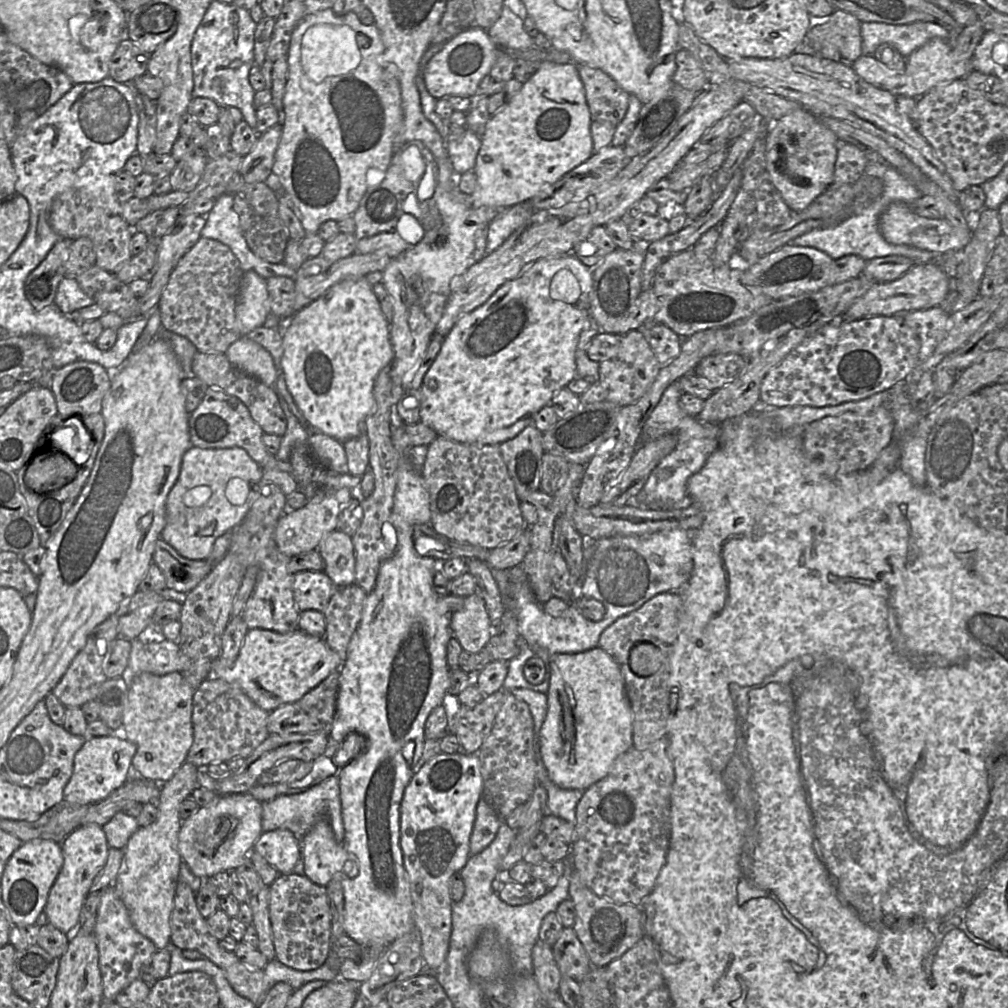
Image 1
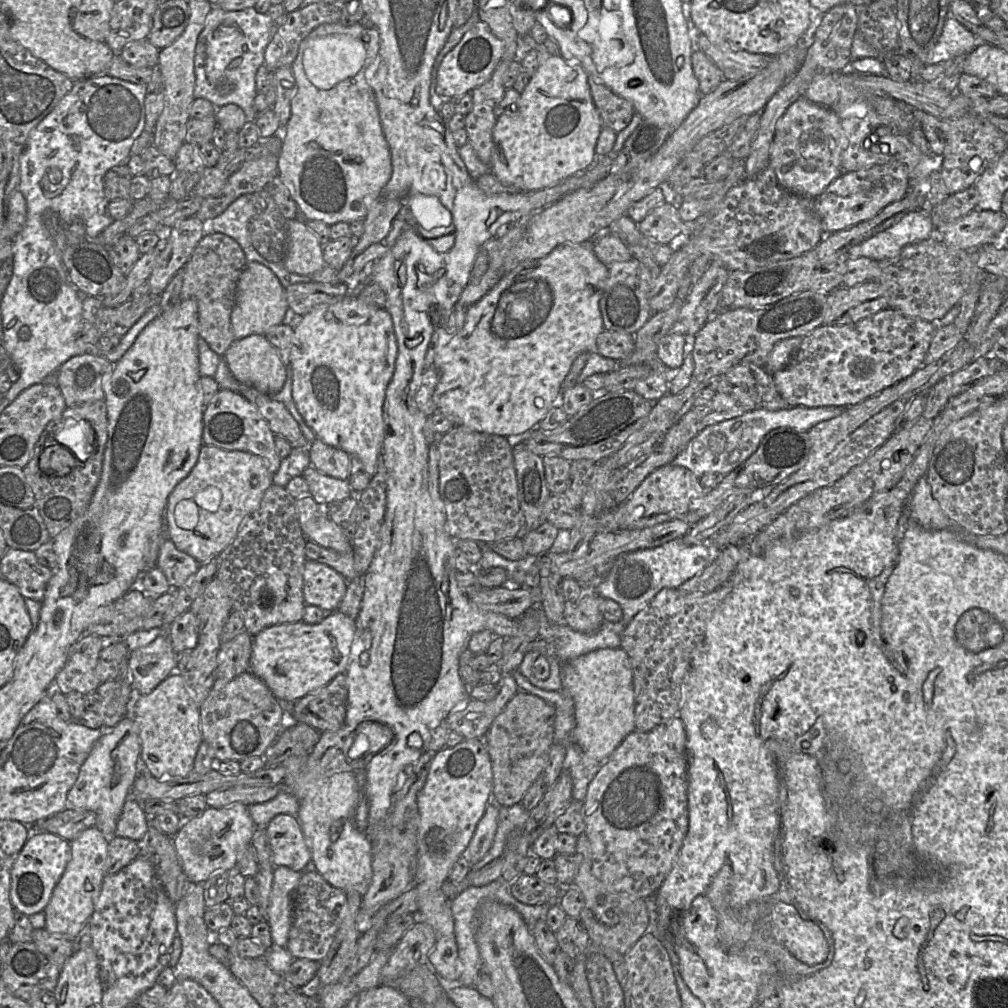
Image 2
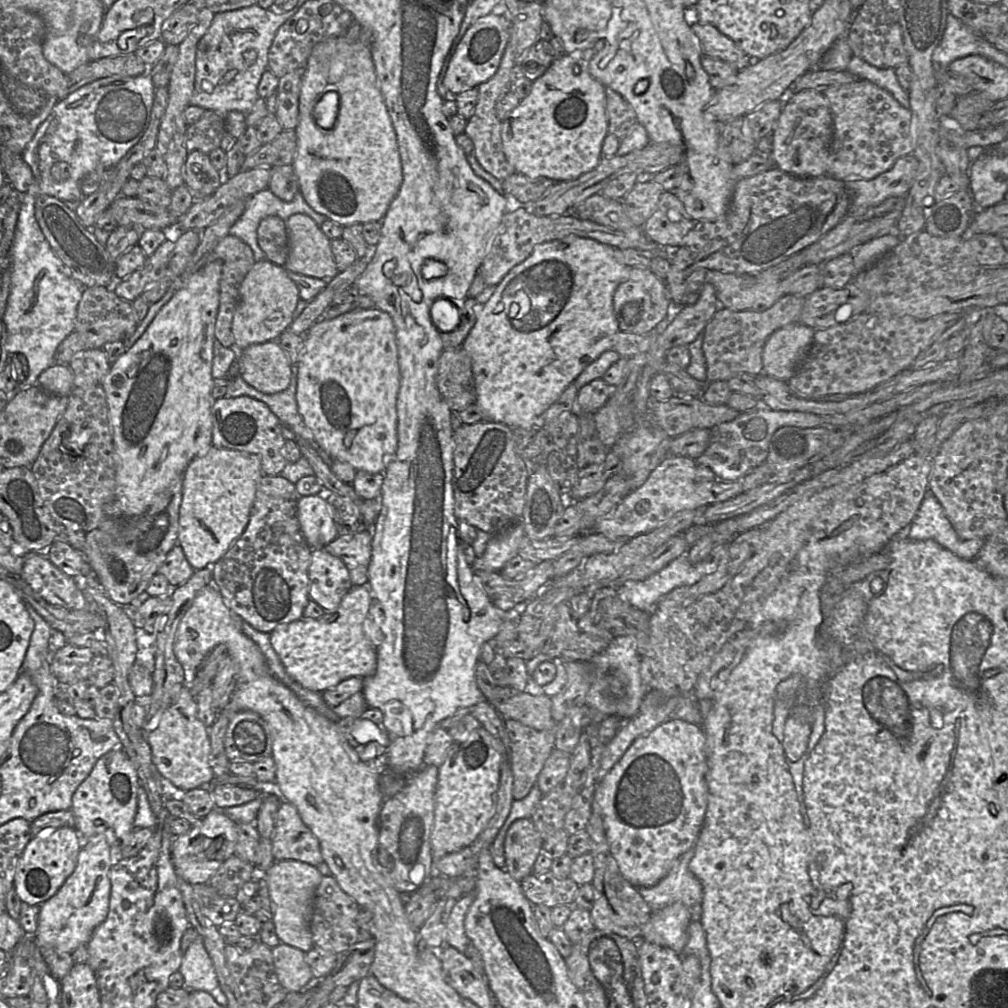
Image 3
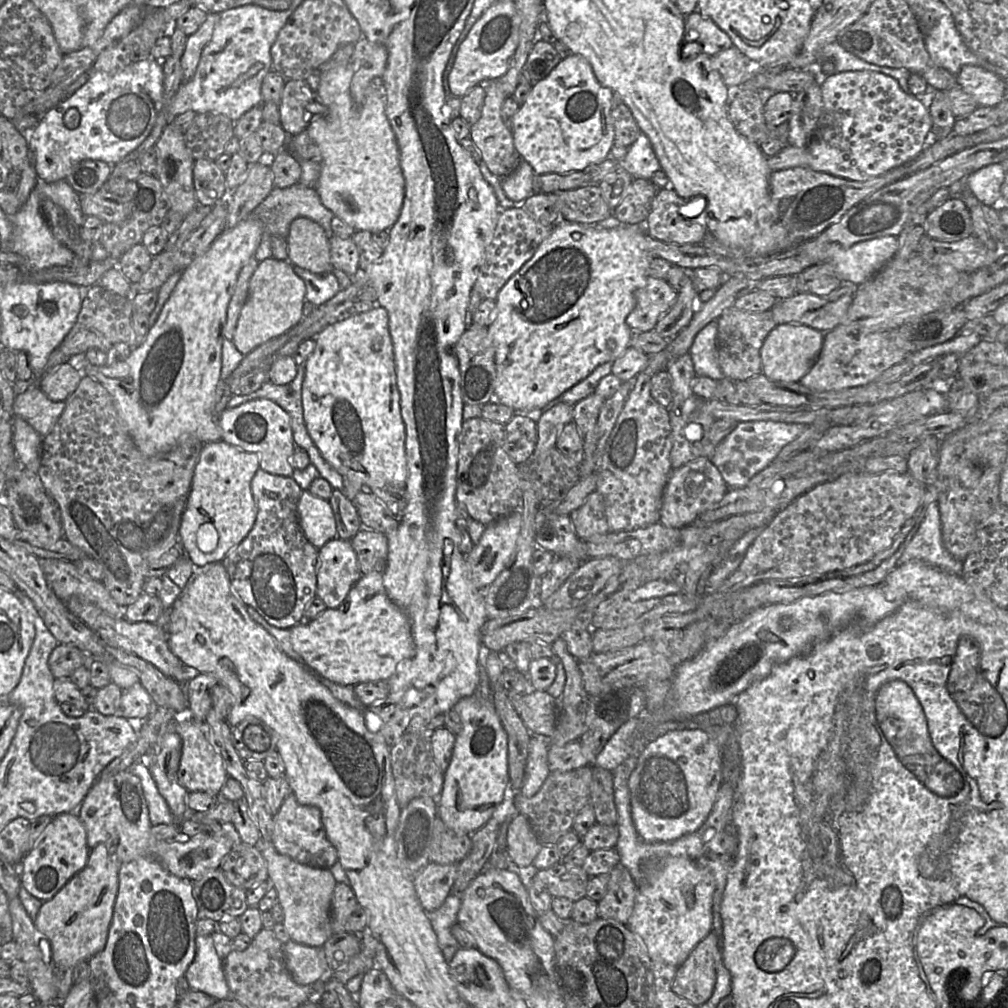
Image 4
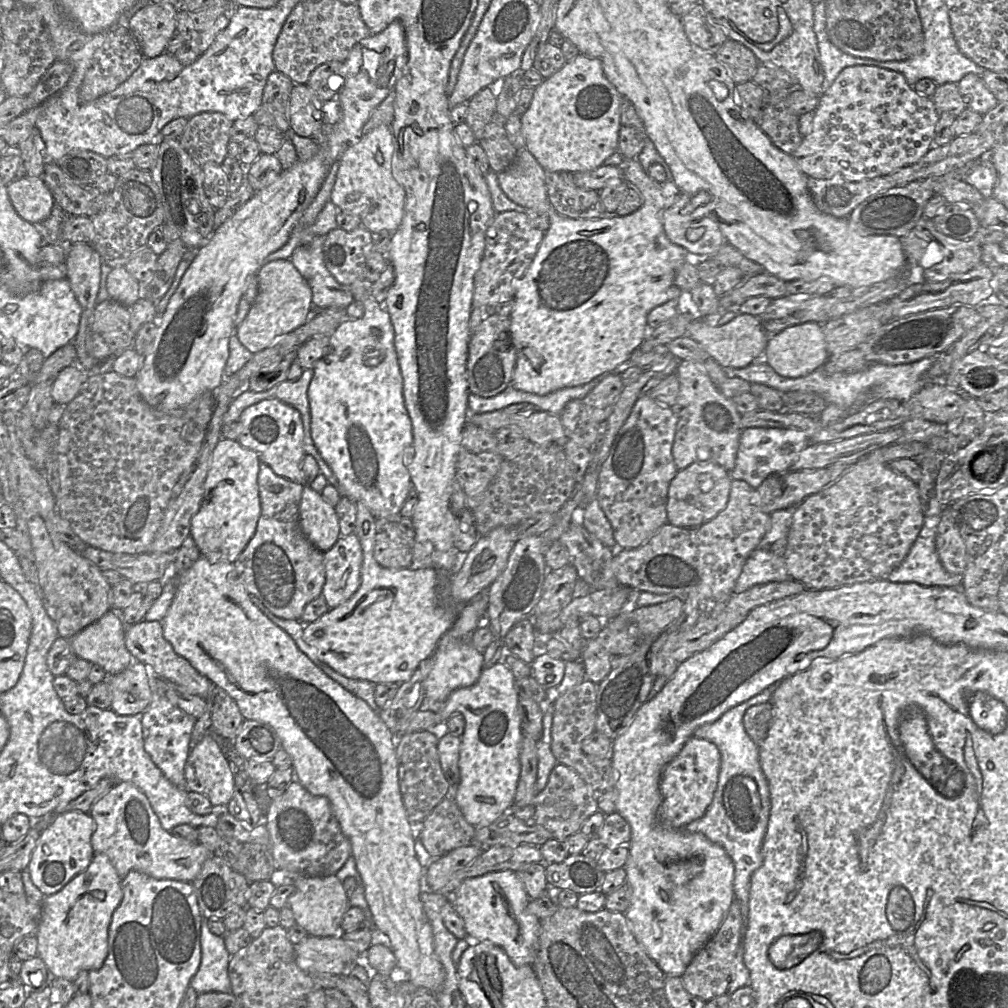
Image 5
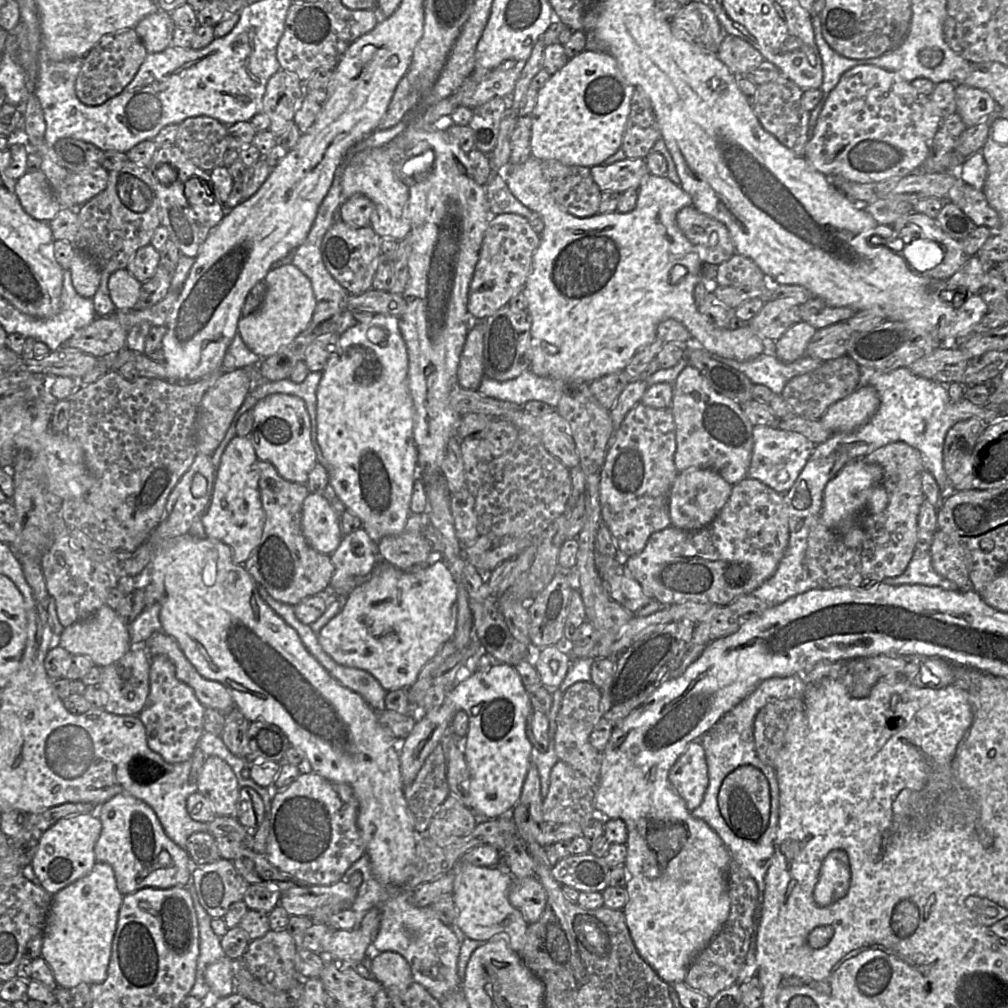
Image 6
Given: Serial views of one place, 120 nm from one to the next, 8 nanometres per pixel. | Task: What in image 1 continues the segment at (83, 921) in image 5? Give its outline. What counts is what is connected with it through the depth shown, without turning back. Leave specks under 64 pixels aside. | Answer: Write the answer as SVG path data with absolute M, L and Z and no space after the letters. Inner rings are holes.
M87 823L80 825L69 834L61 842L61 848L64 858L63 865L50 889L44 911L48 923L66 933L70 940L74 931L79 928L84 902L91 892L93 879L107 861L110 847L102 826Z

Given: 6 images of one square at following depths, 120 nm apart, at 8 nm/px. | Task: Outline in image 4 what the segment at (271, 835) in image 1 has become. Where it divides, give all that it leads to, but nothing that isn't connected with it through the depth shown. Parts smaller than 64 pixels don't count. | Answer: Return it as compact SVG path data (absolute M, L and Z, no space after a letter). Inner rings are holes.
M292 793L284 799L273 817L272 843L280 854L314 868L329 870L338 861L337 850L327 838L320 809L299 804Z

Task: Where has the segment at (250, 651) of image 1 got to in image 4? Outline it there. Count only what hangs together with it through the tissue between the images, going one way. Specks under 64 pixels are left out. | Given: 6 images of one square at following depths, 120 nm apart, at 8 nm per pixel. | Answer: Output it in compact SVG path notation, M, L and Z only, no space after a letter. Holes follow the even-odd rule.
M378 571L362 575L338 608L327 608L315 619L304 619L292 627L290 642L309 667L340 685L387 681L400 661L415 655L409 618L388 597L383 573Z

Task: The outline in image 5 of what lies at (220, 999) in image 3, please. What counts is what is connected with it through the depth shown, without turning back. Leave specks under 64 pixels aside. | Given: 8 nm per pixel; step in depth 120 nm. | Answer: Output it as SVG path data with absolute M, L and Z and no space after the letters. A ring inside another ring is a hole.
M208 919L201 923L201 962L190 981L190 986L198 993L218 992L232 994L228 975L230 954L226 950L224 937L213 934L208 927Z

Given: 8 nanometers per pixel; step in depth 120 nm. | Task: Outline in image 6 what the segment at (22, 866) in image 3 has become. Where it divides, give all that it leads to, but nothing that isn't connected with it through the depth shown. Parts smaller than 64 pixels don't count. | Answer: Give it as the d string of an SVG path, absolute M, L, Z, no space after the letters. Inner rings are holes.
M91 813L71 815L57 821L42 836L32 861L40 885L55 895L71 883L86 876L97 862L95 845L102 831L102 823Z

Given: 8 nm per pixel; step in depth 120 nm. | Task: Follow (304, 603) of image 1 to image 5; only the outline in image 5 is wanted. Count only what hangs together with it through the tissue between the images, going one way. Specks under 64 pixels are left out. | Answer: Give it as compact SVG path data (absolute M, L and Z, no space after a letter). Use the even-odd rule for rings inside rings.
M354 533L340 536L331 549L323 552L323 558L326 579L321 596L329 609L333 609L347 601L360 585L363 555L359 538Z

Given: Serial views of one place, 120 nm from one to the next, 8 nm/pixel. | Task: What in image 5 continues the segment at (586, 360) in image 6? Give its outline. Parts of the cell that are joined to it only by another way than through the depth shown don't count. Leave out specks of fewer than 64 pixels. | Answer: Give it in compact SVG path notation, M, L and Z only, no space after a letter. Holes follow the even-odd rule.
M527 149L520 150L513 163L506 170L497 173L500 187L511 201L526 209L533 209L538 212L546 213L550 219L550 227L545 233L532 263L516 283L515 295L513 298L514 307L509 317L511 320L512 336L517 350L517 360L511 386L517 390L543 396L559 389L587 384L600 375L607 375L615 372L619 365L629 361L632 353L638 349L646 339L650 330L647 325L649 312L670 299L679 299L682 290L674 285L674 279L679 267L685 262L691 263L694 266L698 265L698 260L694 255L689 253L686 249L673 244L664 232L662 214L664 210L673 205L676 197L664 196L661 186L663 183L653 180L648 173L643 170L637 159L624 159L621 169L623 171L623 179L630 186L635 187L642 195L643 205L637 211L627 216L616 215L597 219L572 219L558 214L547 196L545 185L546 172ZM737 314L723 326L711 326L703 318L697 318L689 324L686 335L696 341L722 367L733 368L744 368L761 359L769 340L760 318L749 314Z

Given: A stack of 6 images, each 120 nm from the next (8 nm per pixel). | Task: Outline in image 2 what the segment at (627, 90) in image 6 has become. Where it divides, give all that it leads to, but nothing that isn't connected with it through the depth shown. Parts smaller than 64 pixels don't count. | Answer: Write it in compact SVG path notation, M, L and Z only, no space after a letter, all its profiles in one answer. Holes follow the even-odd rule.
M518 35L518 45L520 55L525 50L537 49L539 67L520 93L515 111L506 112L496 118L489 171L500 181L513 185L522 192L529 192L555 186L590 167L596 160L595 147L602 126L591 97L587 73L579 63L550 55L542 45L537 45L530 35Z

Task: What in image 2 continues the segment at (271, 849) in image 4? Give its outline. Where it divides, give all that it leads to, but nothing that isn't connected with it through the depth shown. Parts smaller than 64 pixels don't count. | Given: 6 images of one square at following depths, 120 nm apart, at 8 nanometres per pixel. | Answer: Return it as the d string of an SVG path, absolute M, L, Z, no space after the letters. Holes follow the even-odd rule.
M284 866L274 868L273 887L267 908L267 922L270 925L273 946L287 946L293 899L301 873Z

